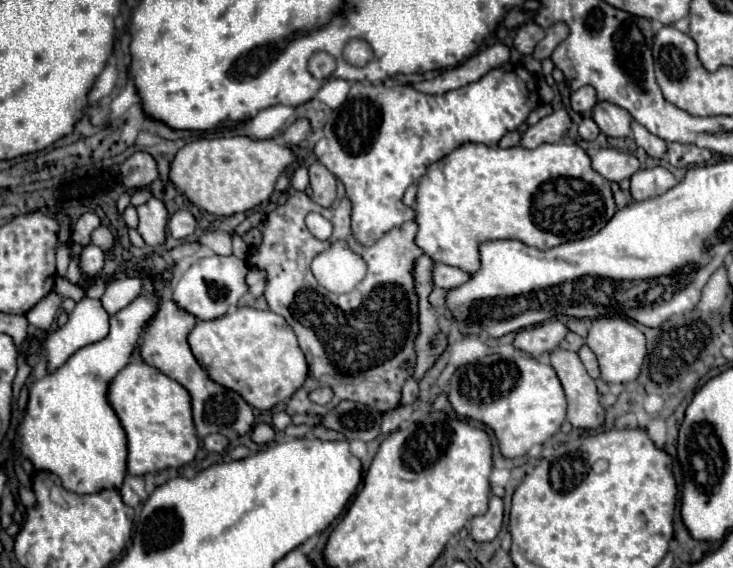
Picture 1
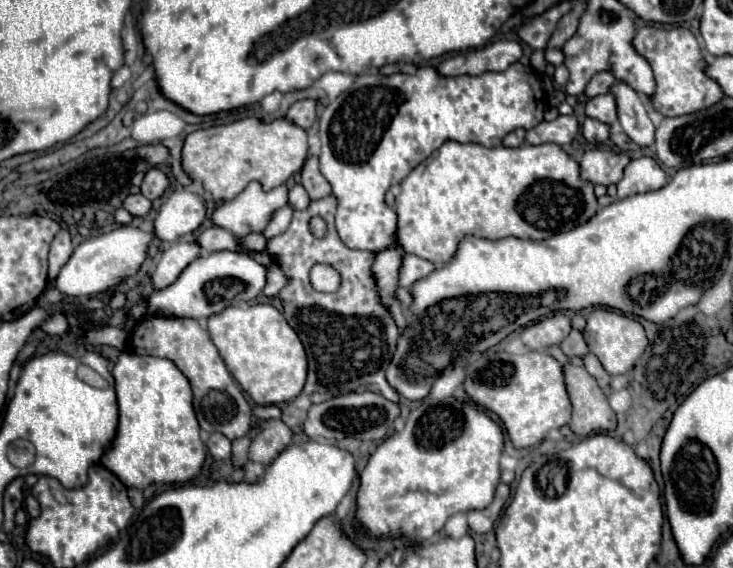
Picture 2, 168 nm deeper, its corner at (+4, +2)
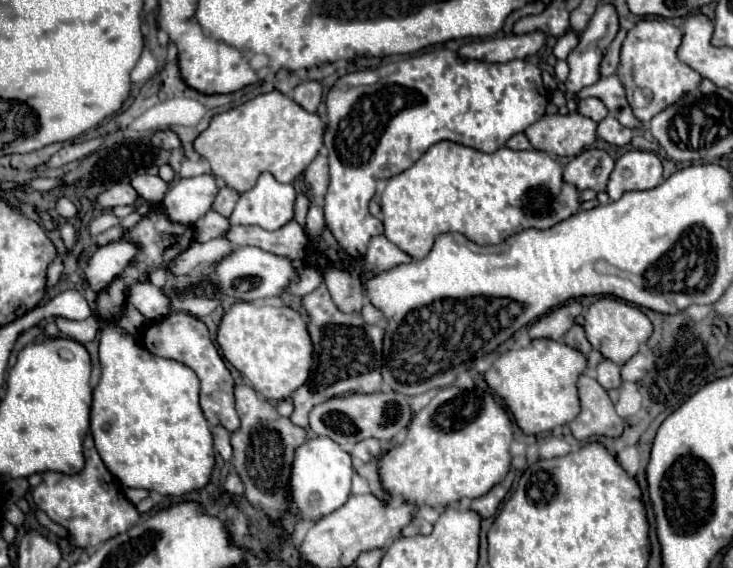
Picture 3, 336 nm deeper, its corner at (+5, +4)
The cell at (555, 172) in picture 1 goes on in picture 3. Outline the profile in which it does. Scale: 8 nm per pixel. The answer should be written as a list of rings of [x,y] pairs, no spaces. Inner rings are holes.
[[[439,142],[431,146],[411,168],[393,176],[381,194],[385,236],[413,260],[427,256],[439,234],[459,232],[475,244],[499,244],[507,236],[527,228],[551,228],[561,220],[571,218],[579,208],[579,190],[563,180],[563,166],[551,154],[535,148],[511,150],[505,146],[487,154],[455,142]]]

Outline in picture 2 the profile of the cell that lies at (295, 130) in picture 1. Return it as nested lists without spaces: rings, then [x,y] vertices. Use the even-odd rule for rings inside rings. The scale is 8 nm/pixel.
[[[298,100],[288,108],[286,118],[300,128],[308,130],[316,120],[316,100]]]

